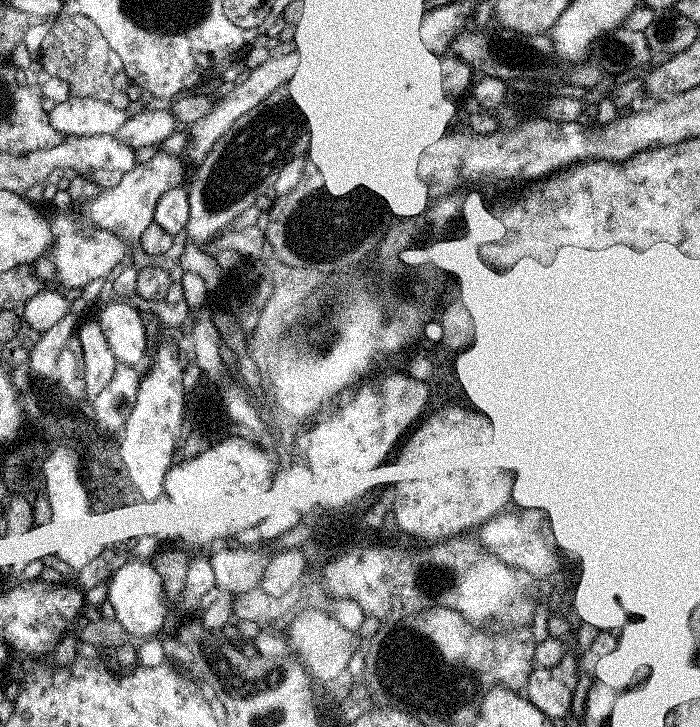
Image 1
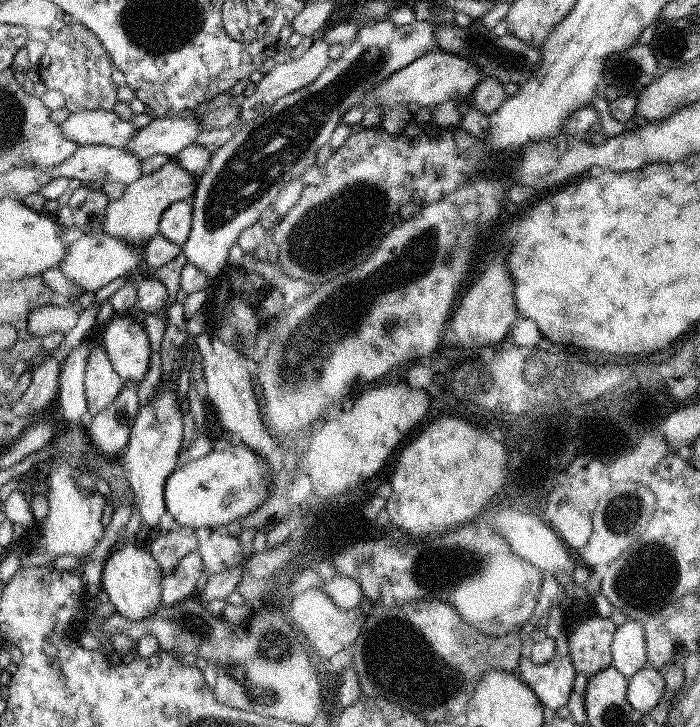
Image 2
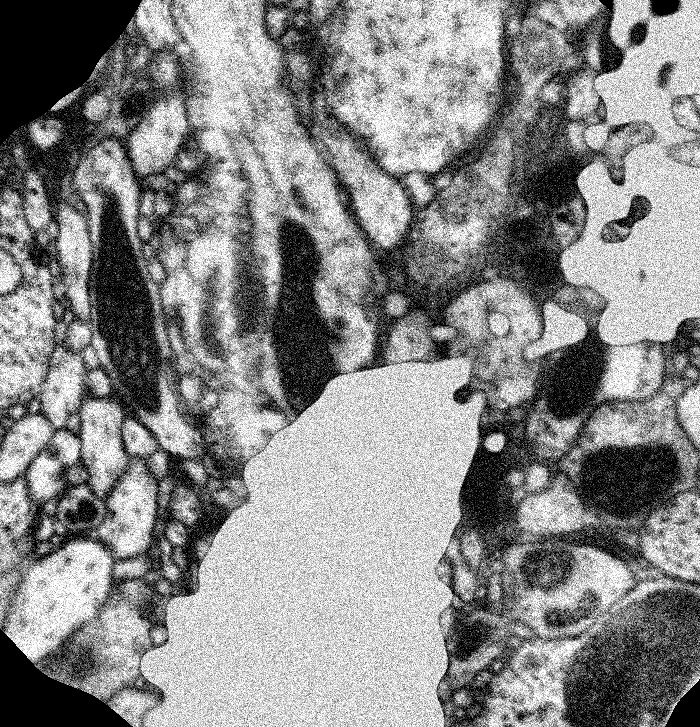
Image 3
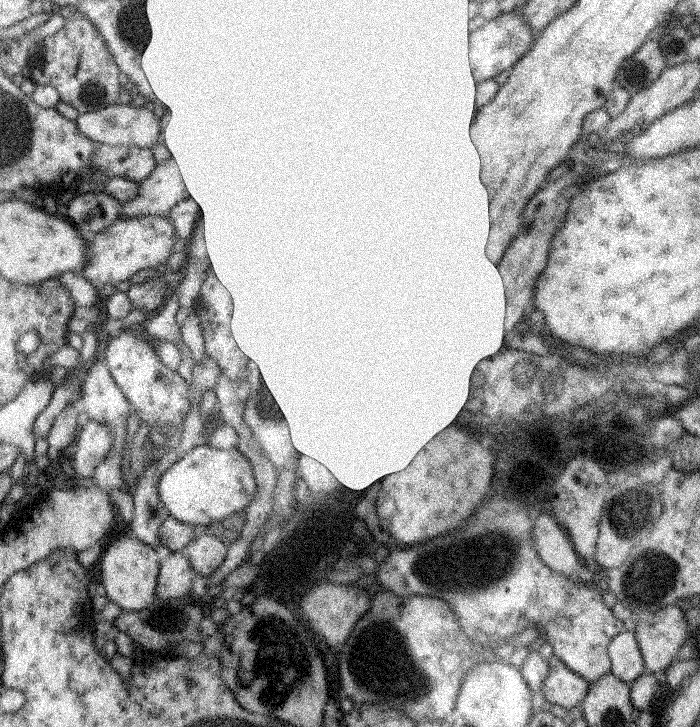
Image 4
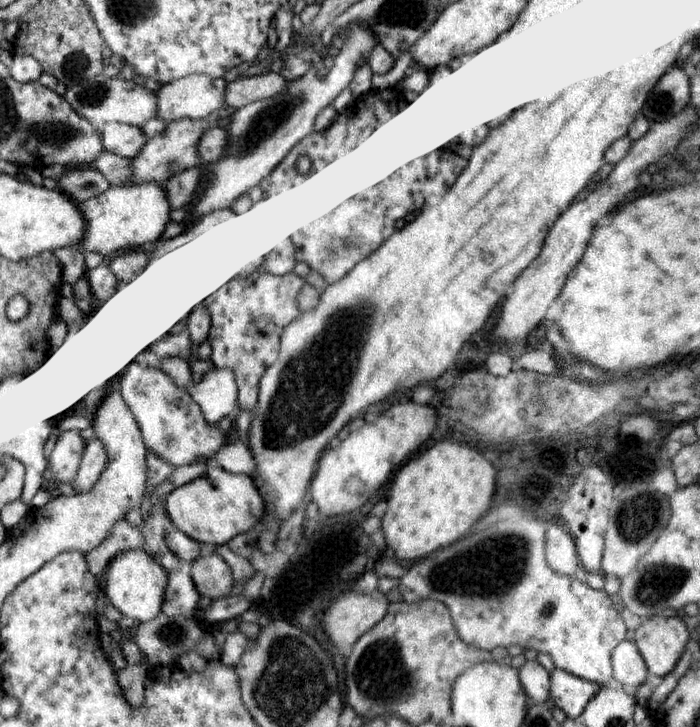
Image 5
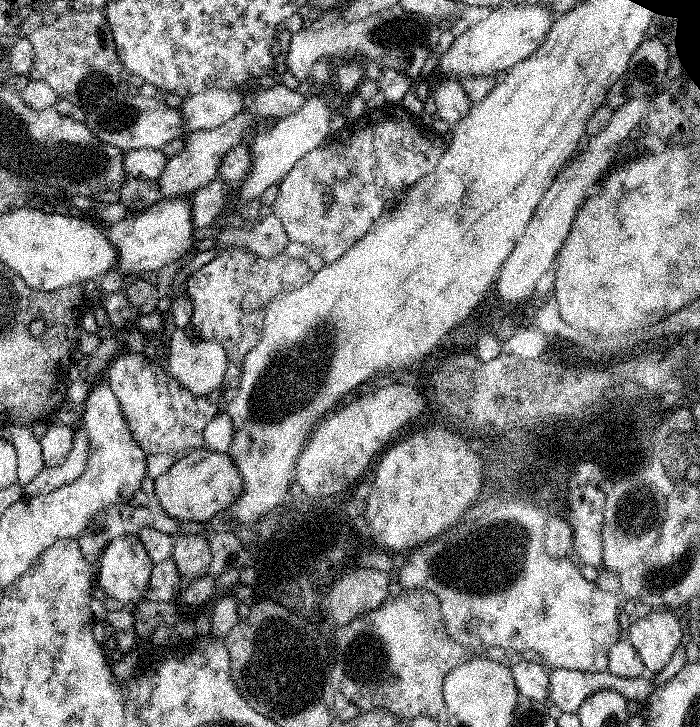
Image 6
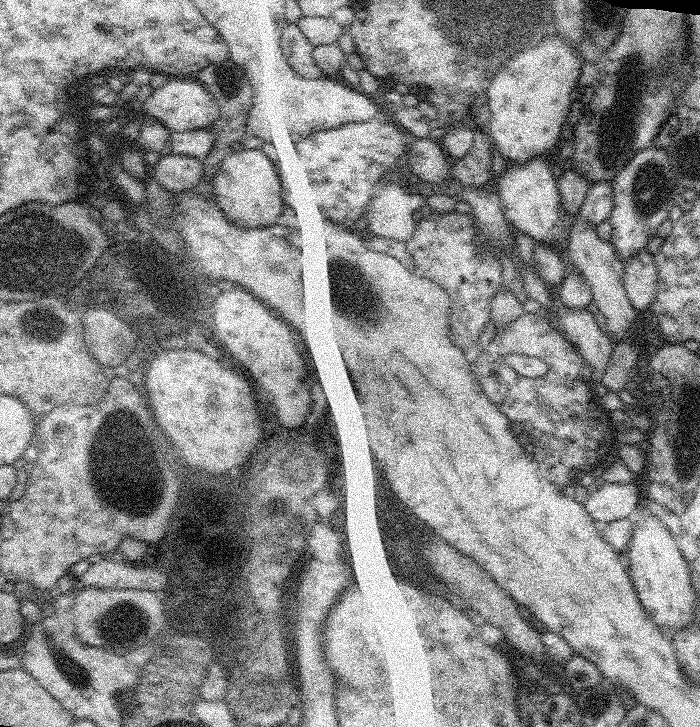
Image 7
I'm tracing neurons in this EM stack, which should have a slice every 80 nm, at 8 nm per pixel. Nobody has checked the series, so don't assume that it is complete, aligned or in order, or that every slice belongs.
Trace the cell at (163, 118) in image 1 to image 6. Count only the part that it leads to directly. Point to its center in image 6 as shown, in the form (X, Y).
(208, 110)

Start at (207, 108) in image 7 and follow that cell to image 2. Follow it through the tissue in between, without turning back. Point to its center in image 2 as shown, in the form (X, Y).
(132, 577)

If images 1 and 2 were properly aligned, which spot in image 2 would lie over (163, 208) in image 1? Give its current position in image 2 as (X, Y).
(166, 221)

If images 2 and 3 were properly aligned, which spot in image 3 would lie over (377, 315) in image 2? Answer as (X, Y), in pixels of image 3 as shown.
(324, 306)

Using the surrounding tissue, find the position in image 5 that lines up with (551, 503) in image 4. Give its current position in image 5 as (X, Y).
(557, 512)

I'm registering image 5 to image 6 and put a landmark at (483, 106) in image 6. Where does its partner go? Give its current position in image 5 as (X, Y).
(499, 131)

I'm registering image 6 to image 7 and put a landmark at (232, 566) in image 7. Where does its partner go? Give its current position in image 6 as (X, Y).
(564, 429)

